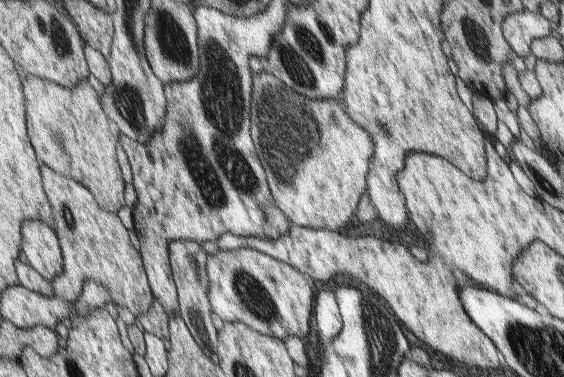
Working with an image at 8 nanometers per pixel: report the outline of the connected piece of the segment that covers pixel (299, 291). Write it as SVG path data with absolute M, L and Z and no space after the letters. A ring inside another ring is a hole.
M249 248L220 250L209 255L206 270L211 311L216 312L224 323L242 323L260 334L282 340L284 336L308 336L308 322L316 303L314 288L301 271Z

